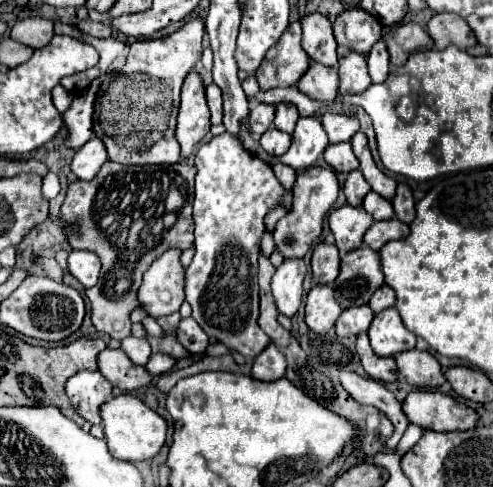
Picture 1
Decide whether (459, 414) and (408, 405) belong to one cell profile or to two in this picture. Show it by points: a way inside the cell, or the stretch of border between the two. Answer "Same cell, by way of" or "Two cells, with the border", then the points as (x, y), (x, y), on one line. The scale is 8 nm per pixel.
Same cell, by way of (452, 418), (440, 404)

